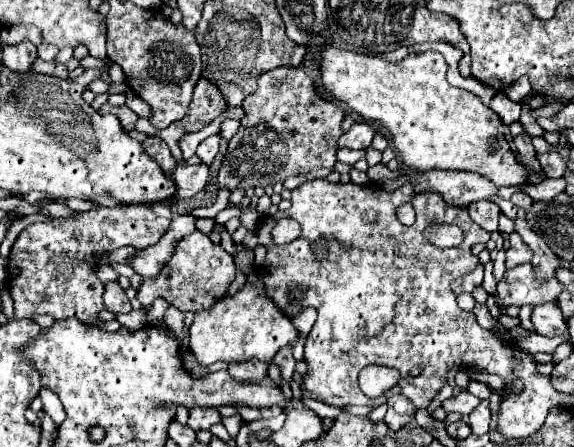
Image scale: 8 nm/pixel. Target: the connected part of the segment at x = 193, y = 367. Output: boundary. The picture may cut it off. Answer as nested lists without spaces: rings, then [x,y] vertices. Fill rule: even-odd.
[[[186,351],[182,354],[182,362],[187,371],[196,377],[204,377],[208,373],[214,373],[214,371],[220,371],[220,369],[226,369],[228,365],[226,362],[216,362],[214,365],[210,365],[206,368],[201,367],[195,360],[196,358],[190,351]]]

